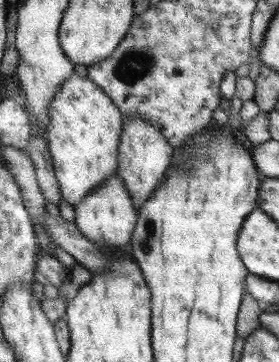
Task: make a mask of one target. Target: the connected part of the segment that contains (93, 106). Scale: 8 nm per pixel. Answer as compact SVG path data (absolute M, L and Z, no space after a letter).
M72 73L52 97L48 119L51 124L48 124L44 137L54 176L61 198L74 207L118 170L120 136L123 134L122 112L91 79Z

